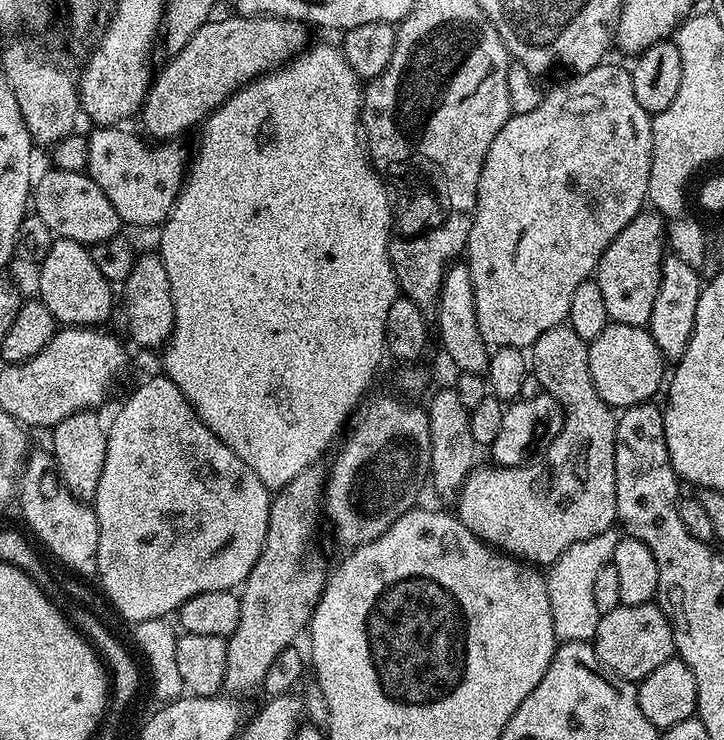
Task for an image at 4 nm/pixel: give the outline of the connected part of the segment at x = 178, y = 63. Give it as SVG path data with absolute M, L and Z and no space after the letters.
M229 14L225 20L210 18L182 46L182 50L171 53L168 65L164 69L155 73L154 79L148 85L148 93L144 99L144 106L138 113L138 120L144 123L142 129L145 137L156 142L163 142L182 136L182 132L187 128L199 125L208 119L221 104L228 101L229 96L233 96L236 91L249 84L258 76L271 72L273 68L279 68L282 64L287 64L295 56L300 55L305 48L309 47L308 40L309 25L297 20L287 20L278 16L238 16Z

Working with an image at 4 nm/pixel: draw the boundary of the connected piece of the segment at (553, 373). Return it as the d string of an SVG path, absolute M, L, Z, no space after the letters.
M562 323L556 328L546 330L540 338L534 341L530 349L530 372L538 378L541 389L547 395L555 398L560 403L564 411L564 425L562 430L552 439L550 446L546 451L531 462L522 463L516 467L499 467L489 466L490 468L473 467L471 474L466 478L466 482L462 487L454 501L455 515L460 517L462 526L466 526L466 530L470 530L470 534L475 536L487 544L489 548L502 552L506 556L523 560L524 563L533 566L551 566L562 554L562 550L566 550L570 546L574 546L574 542L586 542L586 538L594 538L594 534L602 534L606 530L610 530L617 523L616 519L616 479L614 478L614 442L616 441L616 417L617 413L608 407L606 402L602 402L602 398L598 394L598 390L594 390L594 378L590 378L590 362L588 361L588 344L582 338L578 338L578 334L574 334L574 330L569 328L567 323Z

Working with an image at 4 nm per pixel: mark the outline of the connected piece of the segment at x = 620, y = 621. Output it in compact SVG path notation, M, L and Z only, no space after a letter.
M655 602L642 606L620 603L614 610L603 613L598 622L594 647L600 661L611 672L633 682L644 680L646 674L658 670L658 666L662 666L662 662L666 662L676 651L670 622Z

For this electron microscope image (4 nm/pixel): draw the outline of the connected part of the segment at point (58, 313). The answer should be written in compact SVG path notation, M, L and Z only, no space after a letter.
M53 239L50 250L39 261L40 292L38 298L50 310L60 326L104 326L112 312L114 285L102 278L102 270L94 266L91 251L73 240Z

